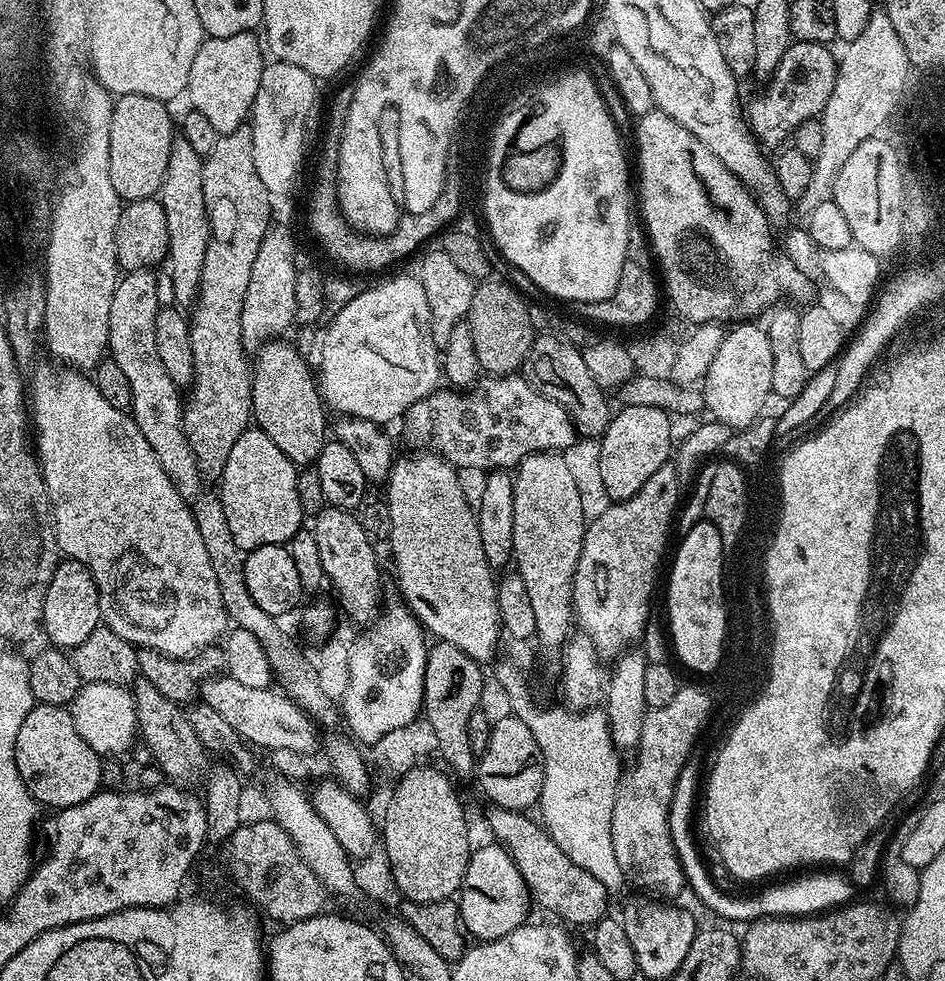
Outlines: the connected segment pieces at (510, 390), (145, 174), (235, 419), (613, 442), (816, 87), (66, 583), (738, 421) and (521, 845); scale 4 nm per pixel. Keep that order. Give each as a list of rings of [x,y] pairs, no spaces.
[[[523,375],[488,376],[467,390],[453,390],[448,386],[437,387],[426,398],[414,402],[402,417],[404,432],[408,440],[420,450],[437,453],[449,460],[457,470],[464,468],[484,468],[483,470],[512,470],[535,452],[563,453],[564,448],[578,440],[578,433],[568,417],[568,412],[558,402],[546,398],[536,385],[525,380]]]
[[[126,94],[125,96],[115,97],[112,106],[112,117],[110,118],[110,182],[114,186],[114,190],[120,195],[121,201],[151,200],[159,193],[162,186],[162,178],[166,178],[166,162],[170,162],[174,139],[174,133],[172,133],[172,116],[168,113],[168,108],[169,105],[165,101],[158,98],[146,98],[146,94]]]
[[[251,127],[235,128],[233,132],[223,133],[217,139],[214,150],[210,150],[210,154],[204,157],[202,194],[208,211],[210,242],[206,246],[206,262],[202,262],[200,293],[196,295],[195,305],[190,312],[188,333],[190,334],[190,350],[194,354],[194,374],[190,391],[183,401],[184,434],[190,442],[190,450],[194,450],[194,458],[200,467],[200,475],[205,481],[216,482],[224,472],[226,458],[230,458],[230,450],[234,450],[234,442],[238,442],[240,435],[253,423],[253,369],[250,367],[250,356],[248,358],[249,353],[243,342],[242,310],[254,260],[268,228],[274,223],[273,197],[266,190],[266,186],[262,186],[262,178],[258,178],[258,170],[254,170]]]
[[[624,404],[621,412],[609,419],[603,436],[599,437],[600,461],[596,468],[600,471],[600,484],[609,497],[609,501],[625,500],[642,486],[646,486],[647,480],[655,474],[660,467],[669,463],[674,452],[674,440],[672,444],[673,417],[667,412],[654,406],[630,406]]]
[[[795,41],[786,54],[782,54],[782,62],[778,62],[774,74],[767,77],[764,93],[754,97],[749,104],[747,101],[747,125],[765,149],[779,149],[799,124],[817,119],[823,113],[836,81],[838,60],[835,55],[832,57],[832,50],[826,44]]]
[[[61,559],[46,590],[42,618],[44,619],[42,632],[43,635],[48,635],[47,643],[61,650],[82,646],[82,642],[86,642],[86,638],[90,638],[90,634],[94,634],[94,630],[101,627],[98,586],[86,565],[77,560]]]
[[[740,322],[737,328],[729,327],[724,333],[722,346],[718,346],[718,354],[714,354],[714,362],[710,362],[708,373],[702,381],[702,391],[704,393],[704,407],[710,413],[711,419],[719,420],[722,424],[727,424],[733,430],[747,428],[756,423],[765,411],[764,403],[772,396],[772,371],[774,361],[770,354],[770,338],[767,327],[756,325],[756,322]]]
[[[493,807],[488,816],[488,828],[493,832],[495,843],[499,844],[505,853],[512,855],[524,884],[530,895],[536,899],[540,908],[549,912],[549,917],[568,924],[588,924],[595,926],[609,915],[608,900],[610,894],[594,874],[586,874],[582,866],[570,862],[566,854],[554,842],[543,823],[534,821],[524,812],[515,812],[505,808]]]

